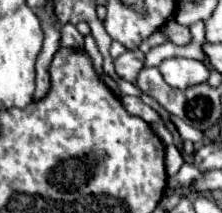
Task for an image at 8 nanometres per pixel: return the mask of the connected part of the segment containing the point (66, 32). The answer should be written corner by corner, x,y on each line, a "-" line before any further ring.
71,23
61,25
59,31
61,31
61,47
73,47
73,49
83,47
83,35
75,29
75,25

